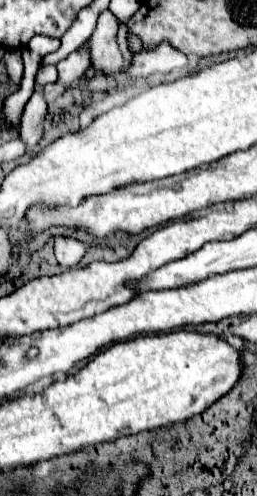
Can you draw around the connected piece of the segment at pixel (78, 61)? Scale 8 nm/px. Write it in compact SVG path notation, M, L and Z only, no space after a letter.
M86 41L78 51L70 53L66 59L56 63L60 81L56 85L46 85L46 93L52 93L52 91L60 91L62 93L64 85L68 85L74 79L78 79L88 67L90 67L90 45Z

